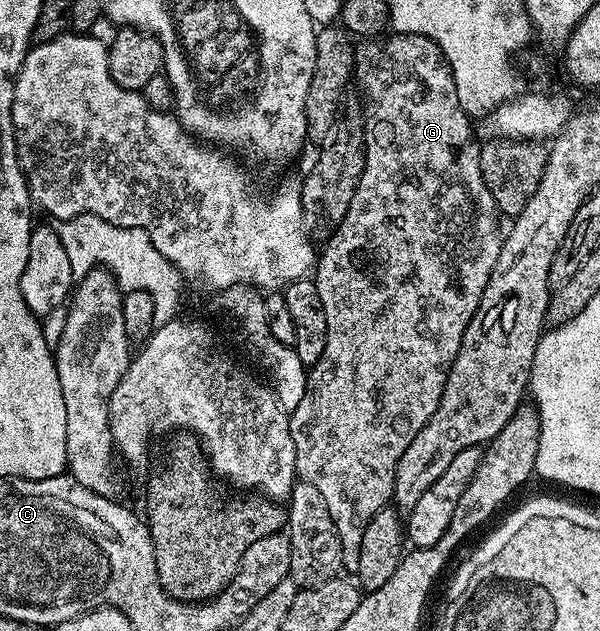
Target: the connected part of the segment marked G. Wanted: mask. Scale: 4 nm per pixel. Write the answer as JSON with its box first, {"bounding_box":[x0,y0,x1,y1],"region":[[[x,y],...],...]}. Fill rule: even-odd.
{"bounding_box":[289,34,503,574],"region":[[[389,34],[384,38],[373,38],[362,44],[365,45],[362,48],[360,45],[354,51],[353,67],[355,84],[357,80],[358,86],[361,87],[359,96],[363,101],[365,165],[355,194],[351,198],[351,206],[346,210],[340,224],[332,229],[333,237],[326,242],[325,249],[320,249],[317,258],[315,279],[319,298],[323,298],[323,314],[327,314],[327,346],[323,346],[319,362],[315,362],[308,369],[303,402],[299,402],[299,406],[289,417],[291,442],[295,442],[298,477],[311,482],[311,486],[315,486],[319,494],[323,494],[323,502],[327,502],[327,510],[339,534],[341,562],[344,571],[349,574],[356,573],[359,566],[359,546],[363,542],[363,530],[367,522],[393,499],[395,472],[399,458],[403,458],[403,450],[411,446],[411,438],[415,438],[415,434],[423,430],[431,414],[435,414],[439,398],[443,398],[447,374],[459,354],[463,334],[481,305],[483,290],[487,290],[487,282],[491,278],[491,270],[495,270],[495,262],[499,262],[499,250],[503,239],[503,232],[497,229],[497,203],[495,198],[491,198],[491,190],[487,190],[483,182],[481,144],[473,137],[473,128],[469,125],[470,117],[457,105],[453,75],[437,43],[426,36]]]}

